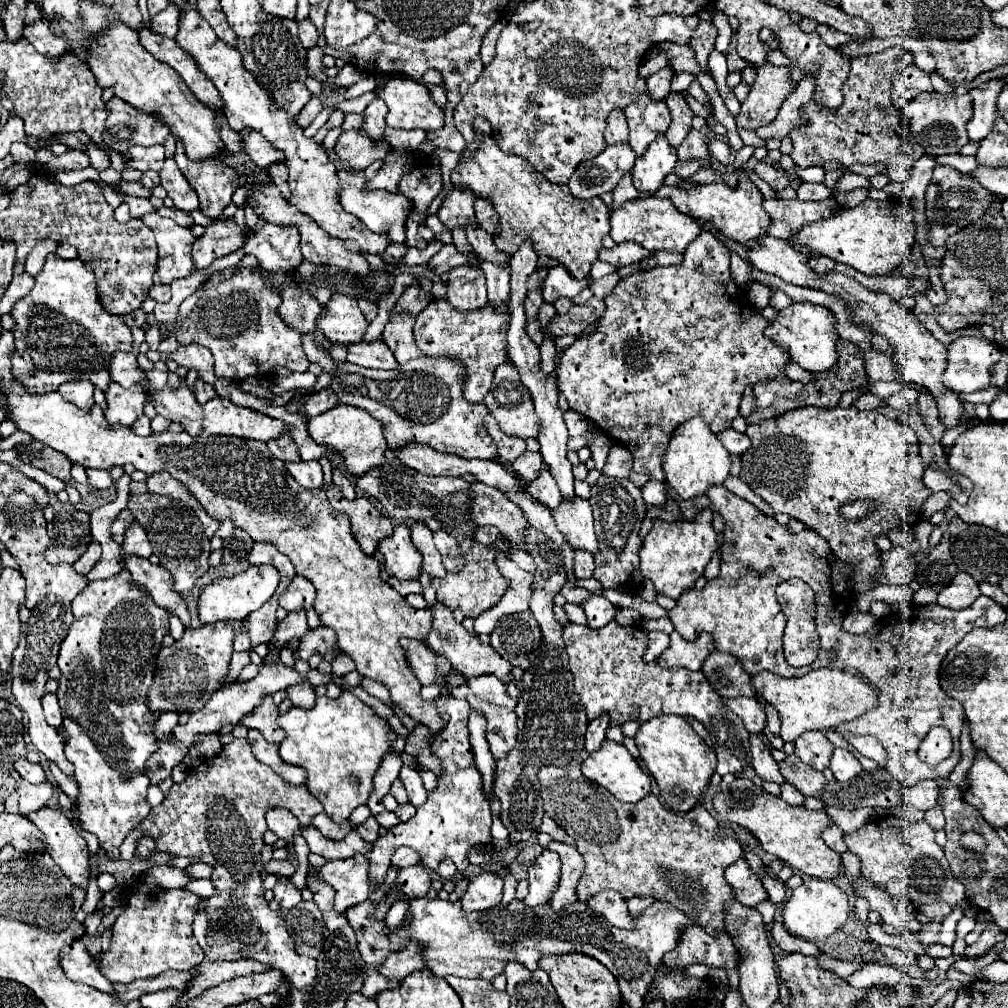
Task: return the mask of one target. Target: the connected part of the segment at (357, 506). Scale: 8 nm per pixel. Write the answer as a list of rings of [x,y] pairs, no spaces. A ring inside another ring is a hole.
[[[330,483],[324,487],[332,507],[344,511],[350,517],[350,529],[360,549],[368,555],[374,555],[376,543],[392,533],[392,521],[384,517],[368,497],[356,497],[354,501],[344,499],[338,485]]]

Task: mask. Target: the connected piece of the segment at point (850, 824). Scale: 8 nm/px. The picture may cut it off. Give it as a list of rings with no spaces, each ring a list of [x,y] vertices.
[[[826,805],[826,813],[830,813],[830,817],[842,829],[844,835],[858,831],[860,825],[866,825],[868,821],[874,819],[874,809],[872,807],[864,807],[864,809],[856,809],[856,811],[846,811],[846,809],[840,809],[840,807],[828,807]]]

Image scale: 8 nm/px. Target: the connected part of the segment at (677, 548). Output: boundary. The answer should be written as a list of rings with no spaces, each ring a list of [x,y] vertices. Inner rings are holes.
[[[710,507],[702,509],[696,519],[686,521],[662,521],[662,519],[652,519],[652,529],[644,539],[644,545],[640,549],[640,573],[642,577],[650,579],[658,593],[678,599],[686,589],[692,589],[696,579],[702,577],[704,567],[712,559],[716,551],[716,531],[712,525],[712,511]]]

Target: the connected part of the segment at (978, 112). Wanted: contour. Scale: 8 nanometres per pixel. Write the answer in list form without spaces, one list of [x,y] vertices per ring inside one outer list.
[[[990,79],[988,83],[970,91],[972,101],[974,101],[974,115],[968,121],[966,129],[968,129],[968,139],[972,143],[980,143],[992,131],[994,119],[998,115],[996,101],[1002,87],[1004,87],[1002,79]]]

